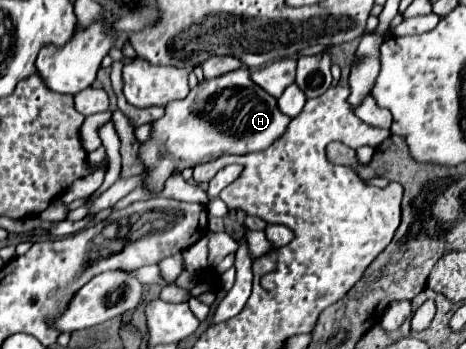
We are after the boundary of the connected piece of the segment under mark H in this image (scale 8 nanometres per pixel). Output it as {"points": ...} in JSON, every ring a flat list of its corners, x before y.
{"points":[[241,66,233,72,227,72,219,78,213,80,201,80,183,100,175,100,169,102,165,108,163,118,159,118,153,124,153,134,151,138,141,146,141,158,145,164,145,170,149,172,149,180,147,186,153,190,161,190,163,182,171,176,173,170,183,170,187,166,197,166,201,162,209,162,215,160,223,154,249,154,249,152,261,152,265,148,269,148,275,140,279,140,287,126,289,126,291,118,287,118,279,106,277,100,267,94,261,86,255,86,255,82,251,82,249,76,249,68]]}

